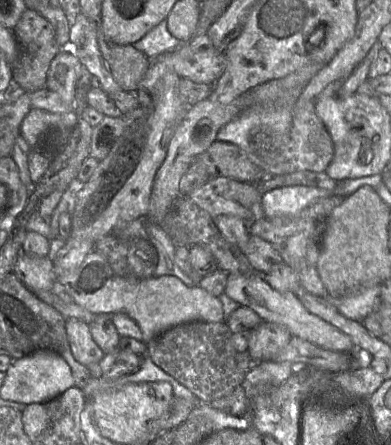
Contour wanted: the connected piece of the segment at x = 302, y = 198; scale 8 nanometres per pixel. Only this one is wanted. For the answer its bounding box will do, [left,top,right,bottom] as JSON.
[262,184,331,218]

